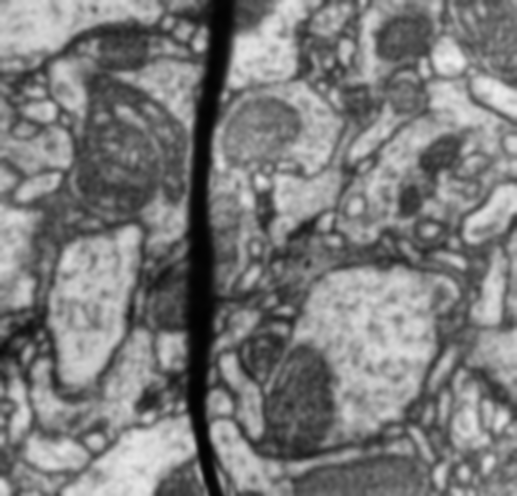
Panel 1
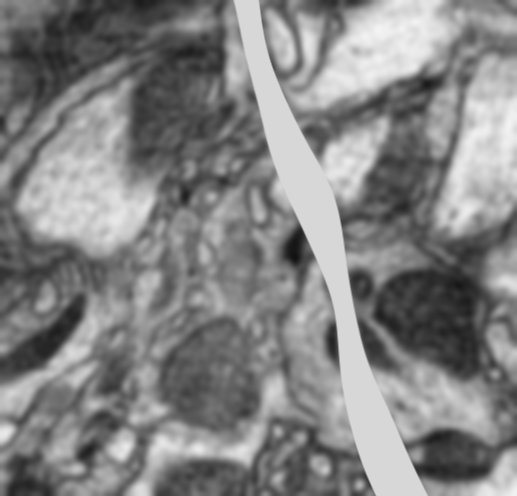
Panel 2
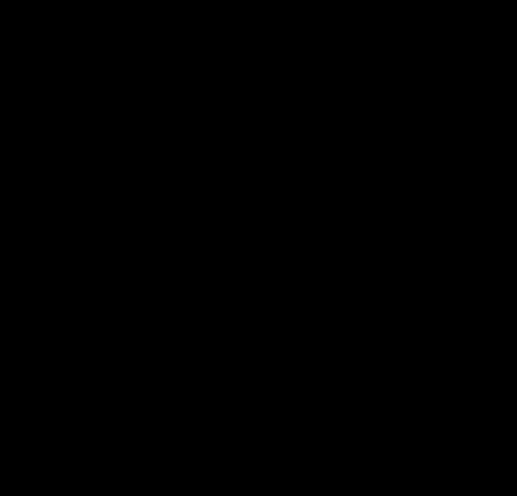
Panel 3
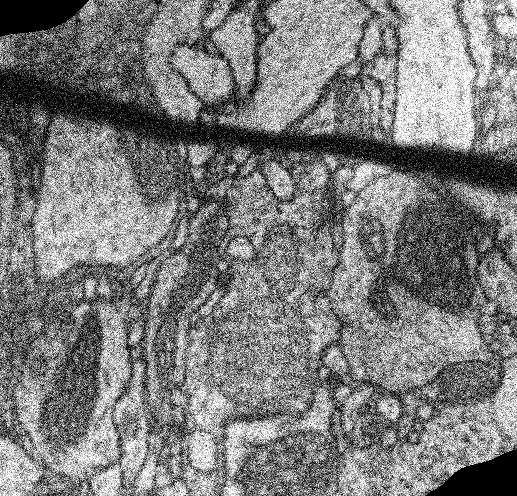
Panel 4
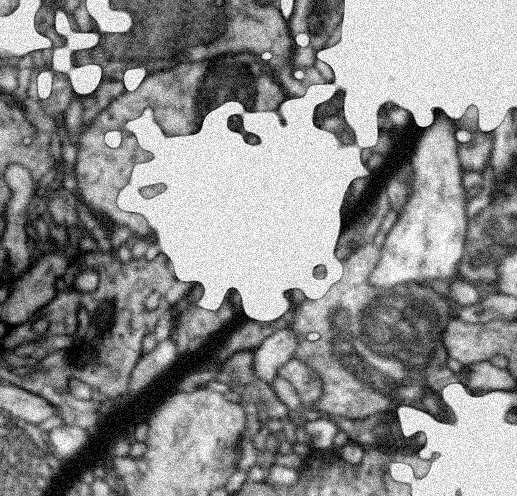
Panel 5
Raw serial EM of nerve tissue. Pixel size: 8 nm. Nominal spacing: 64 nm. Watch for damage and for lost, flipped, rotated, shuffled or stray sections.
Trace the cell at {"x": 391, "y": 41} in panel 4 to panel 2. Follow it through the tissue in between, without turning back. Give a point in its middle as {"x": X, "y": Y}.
{"x": 467, "y": 50}

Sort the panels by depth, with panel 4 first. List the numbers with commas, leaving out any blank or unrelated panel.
4, 2, 1, 5

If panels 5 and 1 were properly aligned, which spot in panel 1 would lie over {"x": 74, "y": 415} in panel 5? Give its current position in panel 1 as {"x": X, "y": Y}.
{"x": 442, "y": 91}

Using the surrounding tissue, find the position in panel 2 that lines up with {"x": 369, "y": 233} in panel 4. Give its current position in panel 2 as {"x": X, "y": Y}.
{"x": 356, "y": 275}

